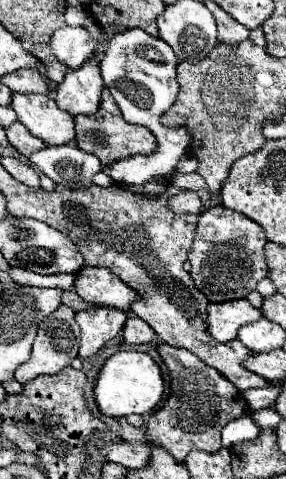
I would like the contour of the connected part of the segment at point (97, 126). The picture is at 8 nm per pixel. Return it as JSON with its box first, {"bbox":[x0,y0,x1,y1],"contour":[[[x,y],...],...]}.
{"bbox":[76,88,156,166],"contour":[[[104,88],[102,90],[102,100],[100,100],[100,108],[96,114],[92,116],[76,116],[76,144],[80,150],[84,152],[92,152],[104,166],[116,162],[116,160],[124,160],[128,156],[134,154],[152,154],[156,150],[156,138],[152,136],[152,132],[144,126],[136,126],[136,124],[128,124],[112,94]]]}

